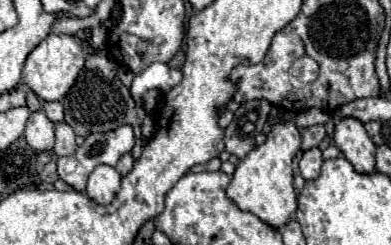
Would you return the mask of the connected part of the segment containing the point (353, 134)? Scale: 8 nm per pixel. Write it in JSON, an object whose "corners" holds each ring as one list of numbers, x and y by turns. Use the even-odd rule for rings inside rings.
{"corners":[[343,119,335,125,335,145,357,173,375,173,375,143,357,119]]}

